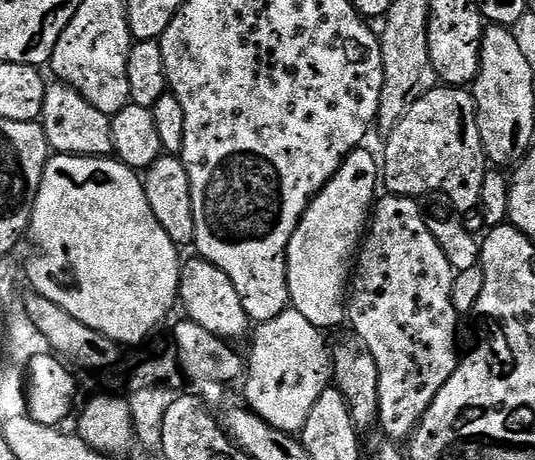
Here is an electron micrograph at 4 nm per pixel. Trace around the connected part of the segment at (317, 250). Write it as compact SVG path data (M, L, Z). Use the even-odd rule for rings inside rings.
M360 146L350 152L337 174L311 200L305 210L293 238L289 238L287 247L287 285L289 286L290 307L299 311L306 321L320 330L335 330L348 319L349 303L349 266L354 265L373 205L377 200L377 191L381 184L381 164L367 146Z

